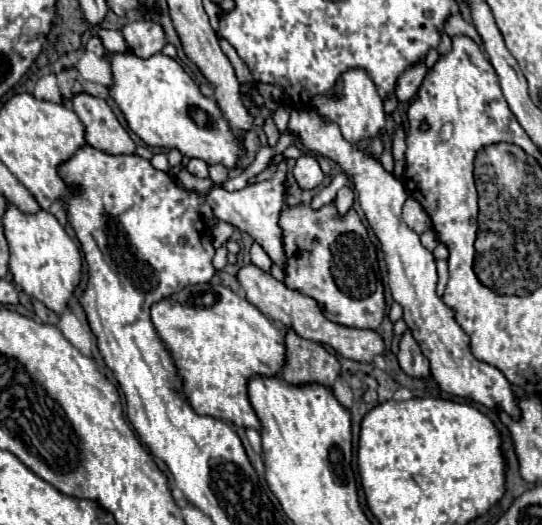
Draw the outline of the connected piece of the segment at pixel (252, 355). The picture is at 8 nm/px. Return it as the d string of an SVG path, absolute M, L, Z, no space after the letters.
M210 283L184 287L180 293L156 303L150 315L184 379L188 403L200 415L260 431L260 419L248 401L248 381L254 375L280 377L286 365L286 343L276 325L232 289Z

